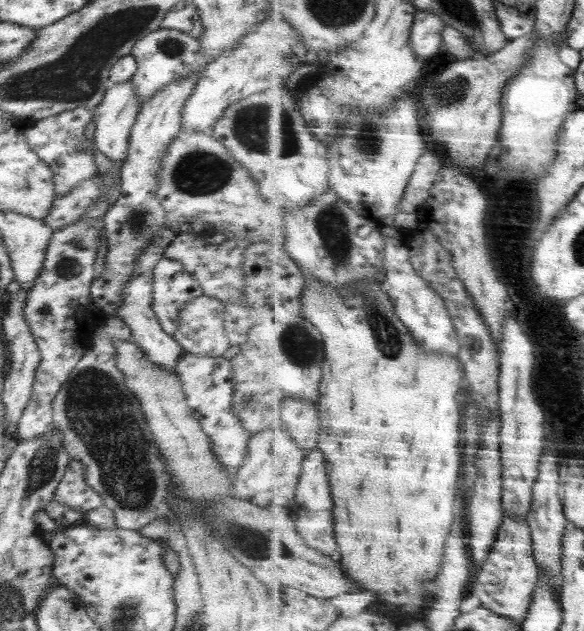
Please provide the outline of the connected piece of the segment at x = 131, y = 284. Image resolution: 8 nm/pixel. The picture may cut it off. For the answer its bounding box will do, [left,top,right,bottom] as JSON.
[117,227,184,372]

